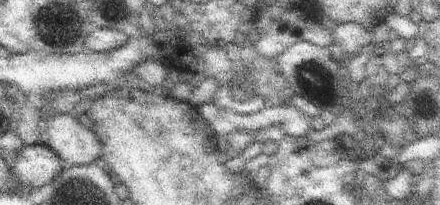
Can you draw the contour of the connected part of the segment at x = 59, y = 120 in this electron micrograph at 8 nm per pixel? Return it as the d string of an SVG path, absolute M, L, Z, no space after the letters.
M74 114L50 116L44 130L44 144L58 156L64 170L88 166L102 154L92 128L84 128Z

